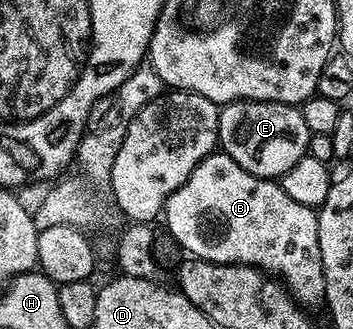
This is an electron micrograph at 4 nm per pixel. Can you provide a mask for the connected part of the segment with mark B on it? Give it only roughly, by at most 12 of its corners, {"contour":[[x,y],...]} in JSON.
{"contour":[[215,150],[166,200],[191,257],[326,299],[317,211]]}

